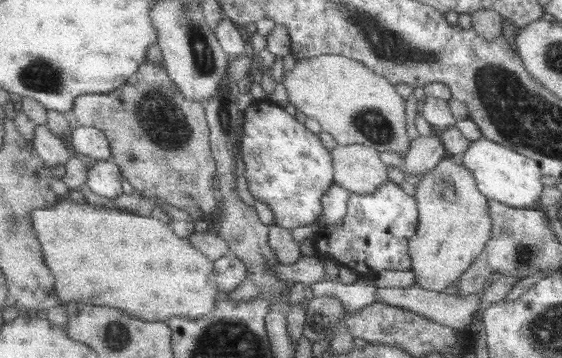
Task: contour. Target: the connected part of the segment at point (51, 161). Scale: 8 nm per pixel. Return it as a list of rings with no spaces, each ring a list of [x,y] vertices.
[[[37,125],[33,143],[45,166],[61,170],[71,159],[68,144],[56,136],[47,125]]]

